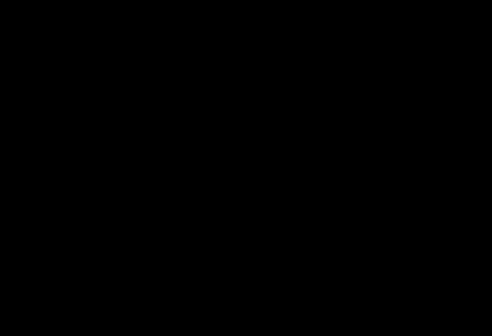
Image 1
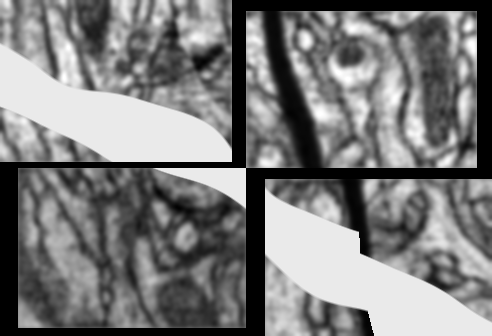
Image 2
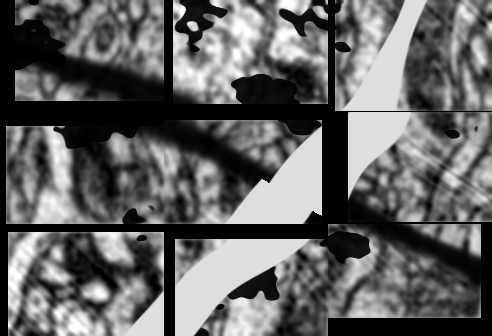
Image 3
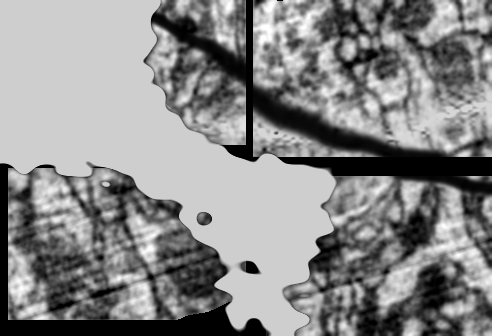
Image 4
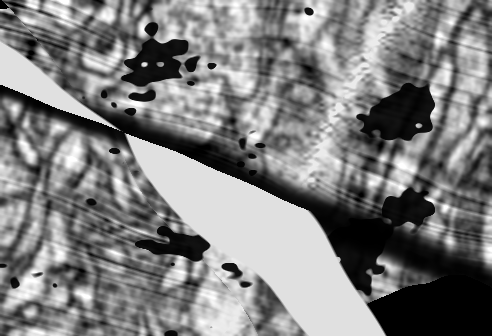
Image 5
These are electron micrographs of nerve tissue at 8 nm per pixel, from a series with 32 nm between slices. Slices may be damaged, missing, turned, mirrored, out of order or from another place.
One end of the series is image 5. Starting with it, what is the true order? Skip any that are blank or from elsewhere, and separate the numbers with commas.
5, 2, 4, 3

